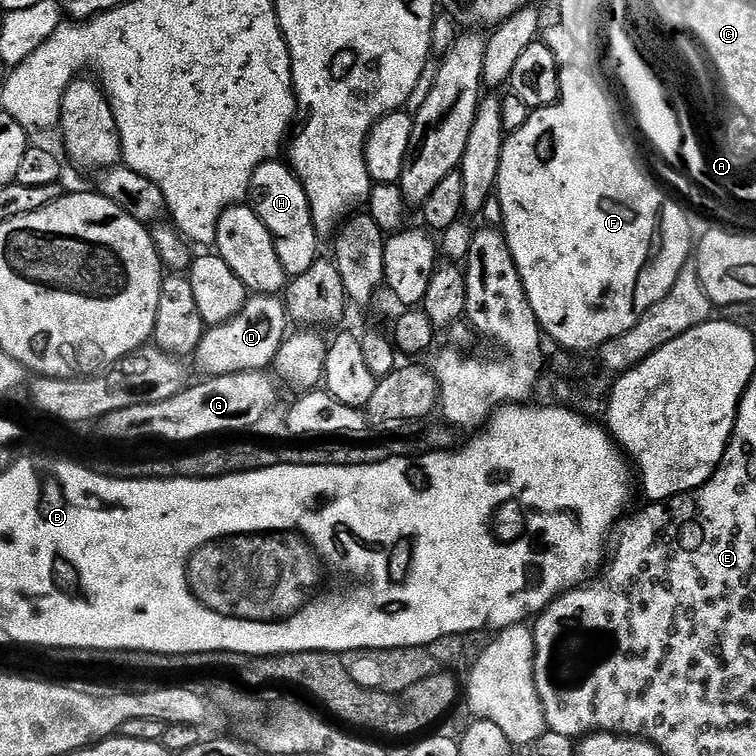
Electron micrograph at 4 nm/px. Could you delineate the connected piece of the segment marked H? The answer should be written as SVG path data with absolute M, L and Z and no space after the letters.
M269 158L254 170L250 189L250 204L255 208L258 218L270 230L276 243L278 258L287 270L289 277L300 276L314 266L318 259L316 245L318 239L311 216L311 206L306 190L299 177L287 163L279 164L279 159Z

